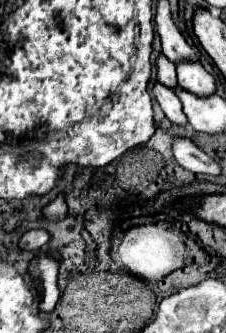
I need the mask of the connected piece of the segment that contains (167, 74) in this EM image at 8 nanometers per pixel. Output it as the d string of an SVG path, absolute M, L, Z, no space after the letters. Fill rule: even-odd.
M160 52L156 58L156 68L158 68L158 80L170 88L176 86L176 66Z

